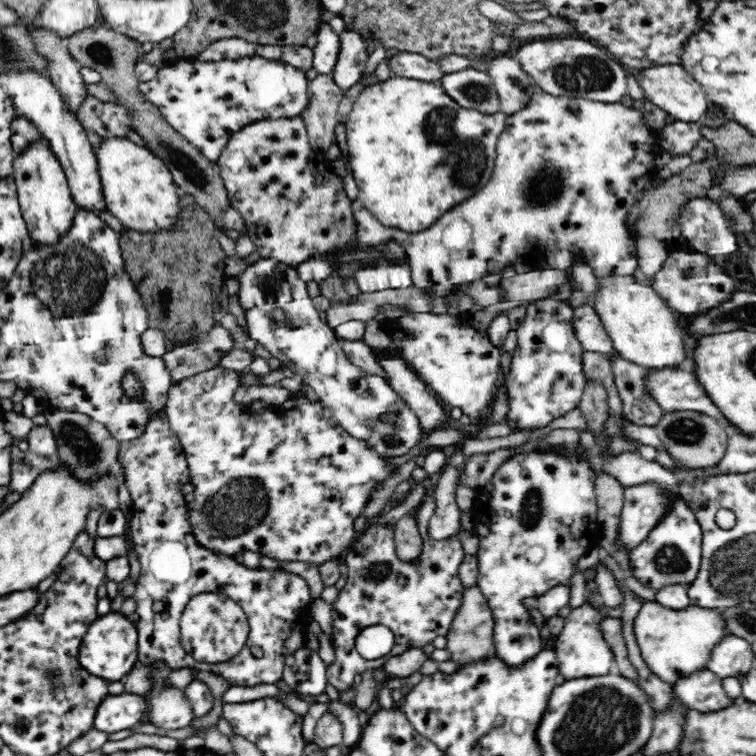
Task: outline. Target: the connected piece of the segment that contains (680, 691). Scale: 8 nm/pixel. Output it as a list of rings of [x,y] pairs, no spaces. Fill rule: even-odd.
[[[708,669],[695,673],[692,677],[678,680],[673,685],[673,690],[688,705],[692,713],[695,711],[704,714],[720,712],[746,701],[742,696],[736,698],[728,696],[721,678]]]

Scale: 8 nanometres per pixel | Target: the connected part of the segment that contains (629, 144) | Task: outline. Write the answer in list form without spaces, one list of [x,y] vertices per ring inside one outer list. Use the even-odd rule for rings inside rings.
[[[534,84],[528,95],[527,103],[524,108],[507,116],[506,126],[496,146],[495,166],[492,171],[490,180],[485,184],[482,190],[478,190],[472,198],[464,200],[460,206],[452,208],[448,214],[444,214],[436,224],[433,224],[428,230],[423,230],[417,233],[407,233],[402,230],[393,229],[392,227],[384,226],[375,216],[372,216],[364,206],[360,206],[360,200],[351,200],[351,208],[353,215],[358,221],[358,243],[360,245],[379,245],[386,242],[386,239],[394,239],[402,248],[404,253],[408,256],[411,269],[411,277],[413,286],[422,290],[424,294],[428,294],[434,298],[436,306],[440,307],[440,302],[446,301],[448,298],[452,299],[452,292],[457,285],[466,284],[467,282],[474,282],[481,279],[488,273],[502,273],[504,268],[513,266],[520,262],[524,256],[528,256],[532,250],[538,248],[543,249],[546,246],[548,251],[554,248],[566,248],[570,253],[578,253],[582,251],[585,262],[589,266],[596,268],[596,278],[605,277],[610,273],[618,275],[633,275],[634,270],[638,268],[638,258],[636,255],[635,238],[636,234],[627,228],[627,212],[633,205],[633,202],[638,196],[638,192],[646,189],[646,181],[658,178],[657,170],[654,165],[654,158],[663,151],[658,142],[658,138],[654,138],[653,132],[644,125],[642,119],[642,112],[637,111],[632,106],[624,107],[619,102],[600,102],[588,98],[568,98],[562,95],[548,94],[538,85]]]

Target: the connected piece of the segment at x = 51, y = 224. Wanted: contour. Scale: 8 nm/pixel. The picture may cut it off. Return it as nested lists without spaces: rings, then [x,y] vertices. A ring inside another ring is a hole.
[[[46,139],[34,140],[14,156],[13,171],[10,177],[16,184],[19,207],[23,214],[29,235],[35,243],[53,243],[72,224],[73,216],[79,207],[74,201],[69,183],[60,160],[51,150]]]

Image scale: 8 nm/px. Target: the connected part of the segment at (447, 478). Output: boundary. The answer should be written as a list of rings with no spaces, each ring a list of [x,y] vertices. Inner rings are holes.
[[[450,462],[445,464],[440,473],[433,497],[436,501],[436,512],[427,522],[427,532],[432,540],[444,540],[459,530],[461,512],[454,499],[454,492],[463,473],[464,471],[460,471]]]

